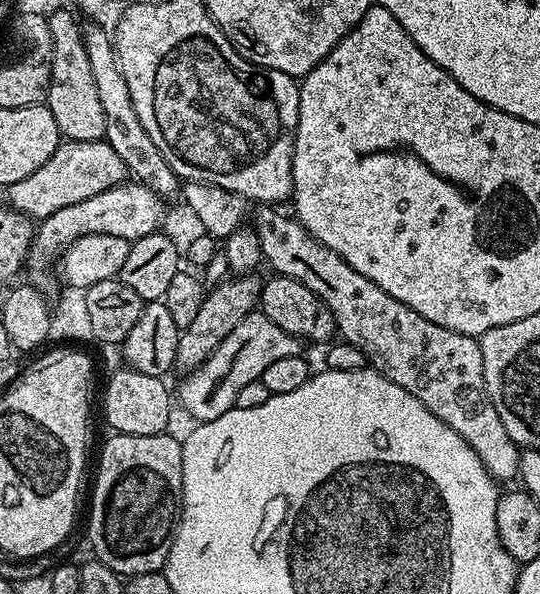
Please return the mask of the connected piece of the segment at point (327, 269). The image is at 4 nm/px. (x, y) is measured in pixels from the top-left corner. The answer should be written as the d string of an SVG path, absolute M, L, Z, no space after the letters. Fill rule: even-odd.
M273 206L260 211L255 231L264 263L269 263L276 275L295 278L295 282L303 282L307 290L319 294L335 318L340 339L358 348L373 371L383 373L395 386L403 386L407 394L415 394L435 418L447 422L475 450L494 481L514 479L519 446L507 434L487 394L480 339L435 326L411 306L403 306L399 298L379 290L371 278L351 270L335 250L327 250L292 215L284 216Z

